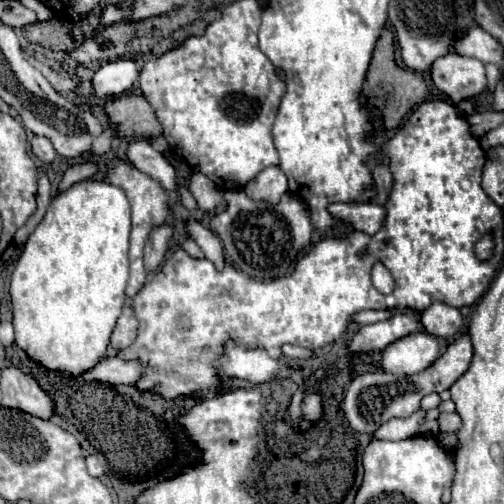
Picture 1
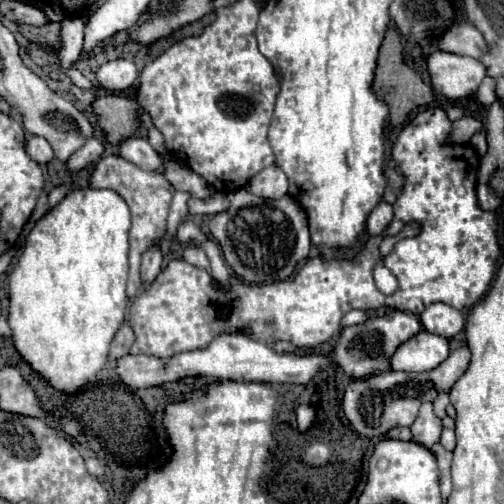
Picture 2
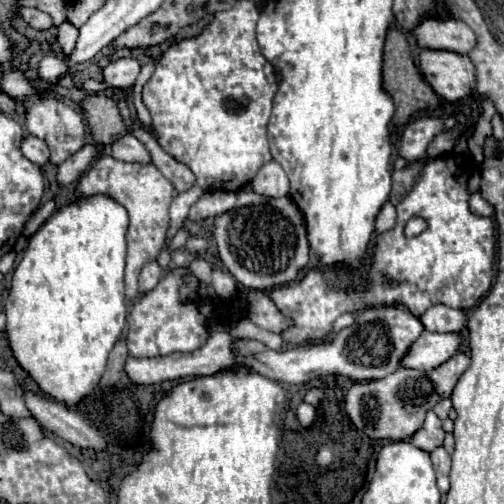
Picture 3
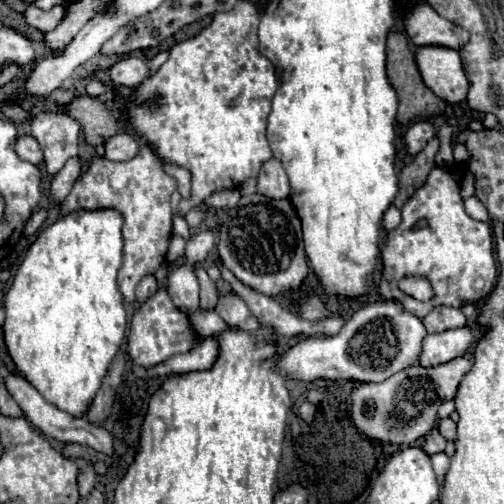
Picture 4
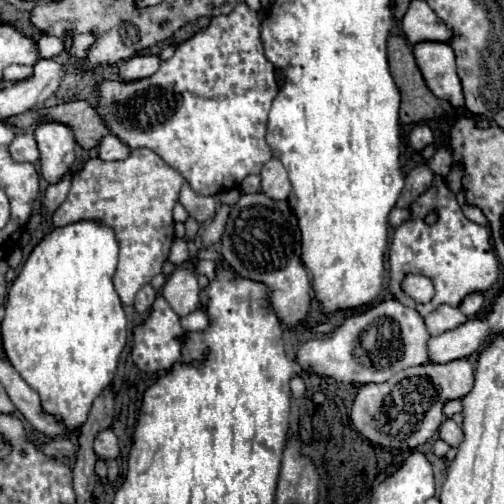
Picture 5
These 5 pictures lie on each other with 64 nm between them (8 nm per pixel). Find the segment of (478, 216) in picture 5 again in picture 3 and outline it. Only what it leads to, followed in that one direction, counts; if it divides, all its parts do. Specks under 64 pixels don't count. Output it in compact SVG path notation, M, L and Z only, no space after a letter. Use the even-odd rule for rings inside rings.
M472 194L472 198L470 198L470 208L472 208L472 212L476 212L478 216L494 216L492 204L486 202L480 194Z

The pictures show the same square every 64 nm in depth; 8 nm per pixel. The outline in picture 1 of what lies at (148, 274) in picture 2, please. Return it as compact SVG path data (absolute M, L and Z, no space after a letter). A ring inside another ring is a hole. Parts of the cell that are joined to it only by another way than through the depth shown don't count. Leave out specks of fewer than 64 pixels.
M168 222L152 228L152 232L148 234L148 240L144 246L144 262L146 262L148 272L152 272L164 260L172 234L174 234L174 226Z

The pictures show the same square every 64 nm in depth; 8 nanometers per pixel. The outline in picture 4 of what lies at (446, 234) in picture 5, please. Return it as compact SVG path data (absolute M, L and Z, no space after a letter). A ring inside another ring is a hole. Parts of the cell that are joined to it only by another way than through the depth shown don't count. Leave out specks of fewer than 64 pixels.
M464 164L460 166L434 166L426 182L410 196L410 200L400 208L402 222L398 228L386 234L386 242L380 250L382 254L382 280L378 284L378 294L384 300L400 302L408 312L424 318L432 308L444 304L452 308L462 308L466 304L478 304L490 294L496 282L494 246L492 230L488 222L472 220L464 210L464 200L460 196ZM426 218L428 228L414 230L418 220ZM406 276L422 276L432 284L434 296L428 302L420 302L398 288L398 280Z

